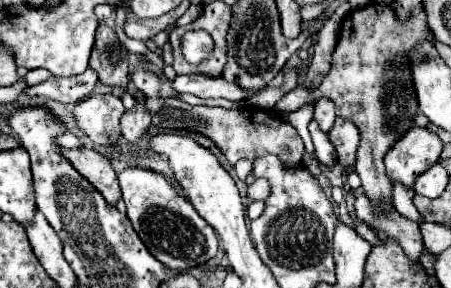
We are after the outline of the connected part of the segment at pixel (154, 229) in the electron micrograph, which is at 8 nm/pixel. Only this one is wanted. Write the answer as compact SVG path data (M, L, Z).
M125 168L125 170L117 172L117 180L119 180L121 192L123 192L123 200L127 204L127 218L131 220L135 232L139 234L139 238L143 240L147 250L159 262L163 262L163 266L167 266L171 270L187 270L193 266L207 264L217 254L215 230L193 210L193 206L187 198L177 194L177 190L167 182L167 178L163 174L145 170L145 168Z

